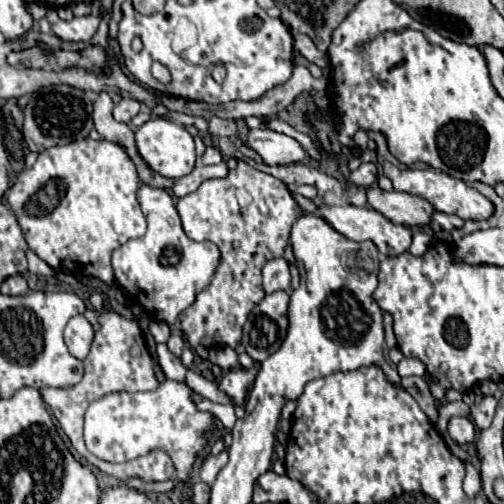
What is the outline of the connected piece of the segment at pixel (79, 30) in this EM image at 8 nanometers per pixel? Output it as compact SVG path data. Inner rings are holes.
M55 10L47 12L47 20L51 22L51 30L65 42L89 42L96 33L101 18L102 14L98 17L73 18L71 22L65 22L57 16Z

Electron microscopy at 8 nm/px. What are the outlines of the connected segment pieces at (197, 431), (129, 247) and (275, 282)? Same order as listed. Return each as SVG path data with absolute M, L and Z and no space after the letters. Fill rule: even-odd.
M165 380L163 384L159 384L157 390L151 390L151 392L107 394L101 400L95 400L85 414L85 444L98 458L117 463L145 456L151 450L159 448L171 456L171 460L175 464L177 482L187 484L191 480L193 466L195 466L199 454L209 444L207 434L215 434L215 430L217 430L215 428L215 416L211 412L197 410L197 406L193 402L193 394L195 392L185 382L175 382L175 380Z
M143 184L137 192L137 200L147 218L147 232L141 238L131 238L115 250L111 260L115 280L153 320L173 324L177 316L193 304L197 292L211 282L219 264L219 248L213 242L195 242L187 238L173 198L163 188Z
M275 258L263 266L263 290L273 294L277 290L291 290L291 274L285 258Z

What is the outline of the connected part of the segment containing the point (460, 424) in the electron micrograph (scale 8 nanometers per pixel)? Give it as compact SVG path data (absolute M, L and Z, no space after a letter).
M463 416L449 418L449 436L457 444L469 444L475 438L475 426L469 418L463 418Z

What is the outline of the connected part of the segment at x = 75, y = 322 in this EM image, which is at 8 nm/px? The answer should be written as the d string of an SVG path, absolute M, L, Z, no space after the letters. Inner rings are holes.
M77 314L67 322L65 344L75 358L79 360L87 358L89 348L91 348L91 338L93 338L93 328L83 314Z

